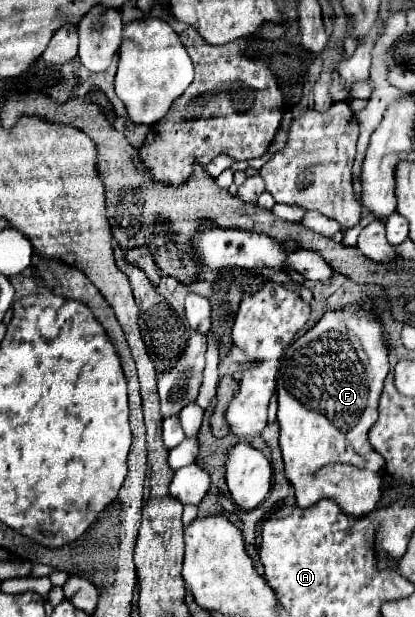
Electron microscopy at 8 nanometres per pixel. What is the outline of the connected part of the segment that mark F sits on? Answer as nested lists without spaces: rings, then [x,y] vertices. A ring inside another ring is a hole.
[[[367,301],[363,305],[359,305],[359,309],[349,311],[349,309],[337,309],[337,311],[329,311],[323,315],[323,319],[309,329],[305,335],[297,337],[283,355],[281,367],[279,367],[279,377],[277,377],[277,395],[279,395],[279,411],[277,411],[277,421],[279,421],[279,447],[283,453],[283,461],[285,461],[285,477],[291,481],[293,489],[295,489],[295,497],[297,497],[297,505],[299,507],[311,507],[315,505],[319,499],[335,499],[339,503],[339,507],[343,509],[343,513],[355,515],[355,517],[363,517],[367,513],[371,513],[371,509],[375,509],[379,497],[381,497],[381,467],[385,465],[383,457],[379,453],[375,453],[375,449],[371,447],[367,433],[373,427],[373,423],[377,421],[377,405],[379,405],[379,395],[383,391],[383,381],[389,373],[389,349],[383,341],[383,325],[377,321],[377,317],[373,315],[373,303]]]

